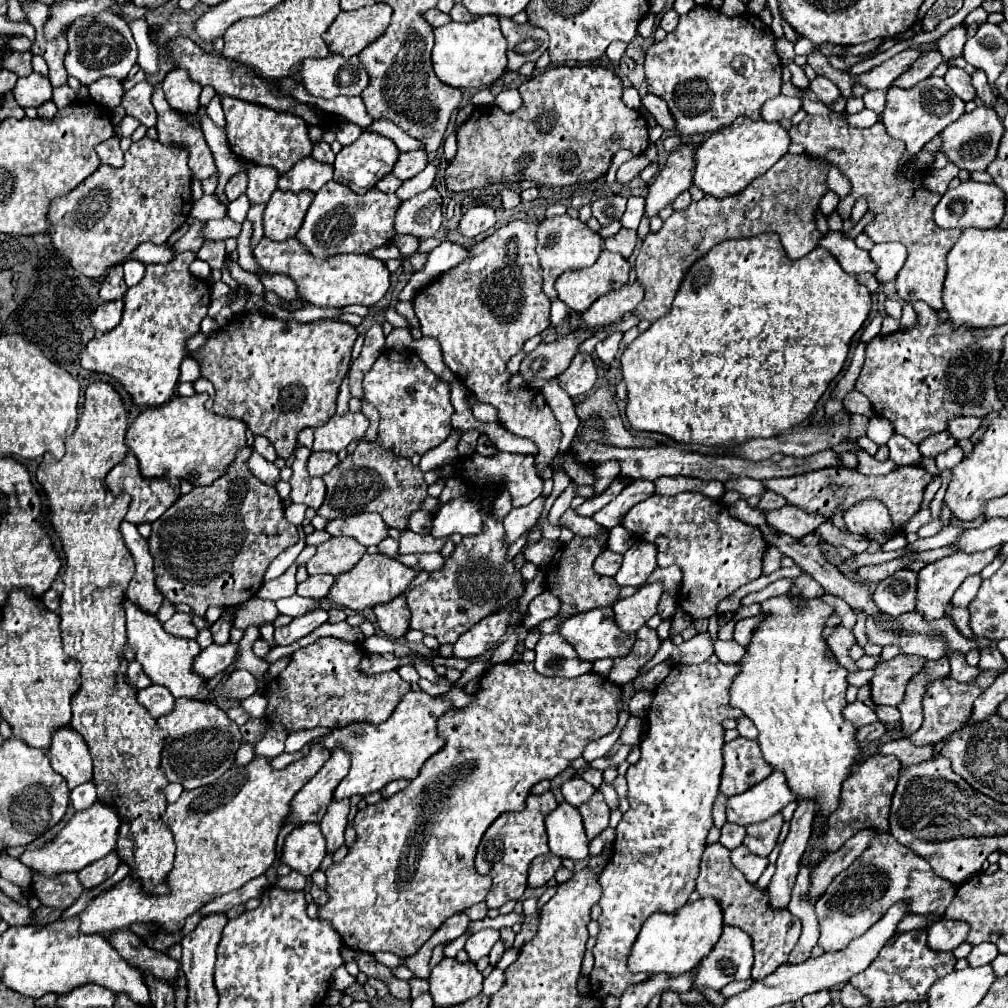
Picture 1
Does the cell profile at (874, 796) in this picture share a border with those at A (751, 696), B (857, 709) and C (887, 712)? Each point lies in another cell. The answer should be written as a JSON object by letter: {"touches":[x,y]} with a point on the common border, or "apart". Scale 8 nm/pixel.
{"A":{"touches":[840,791]},"B":"apart","C":"apart"}

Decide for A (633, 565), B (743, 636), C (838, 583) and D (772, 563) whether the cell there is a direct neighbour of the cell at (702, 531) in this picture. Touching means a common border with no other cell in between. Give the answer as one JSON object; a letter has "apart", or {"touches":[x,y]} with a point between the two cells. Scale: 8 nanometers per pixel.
{"A":{"touches":[656,547]},"B":"apart","C":{"touches":[763,536]},"D":{"touches":[763,559]}}

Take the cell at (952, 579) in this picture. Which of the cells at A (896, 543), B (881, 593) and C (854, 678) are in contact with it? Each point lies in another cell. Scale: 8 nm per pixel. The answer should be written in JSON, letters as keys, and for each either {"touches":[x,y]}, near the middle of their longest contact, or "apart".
{"A":"apart","B":{"touches":[916,591]},"C":"apart"}

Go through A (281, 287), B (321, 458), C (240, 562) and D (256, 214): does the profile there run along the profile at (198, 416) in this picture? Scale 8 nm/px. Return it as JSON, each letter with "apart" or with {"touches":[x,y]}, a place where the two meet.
{"A":"apart","B":"apart","C":{"touches":[224,472]},"D":"apart"}

